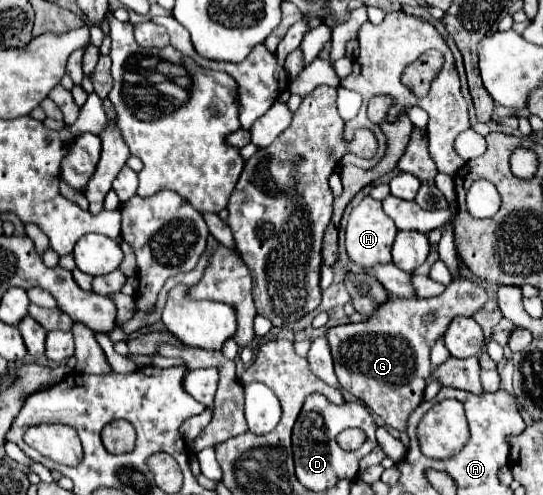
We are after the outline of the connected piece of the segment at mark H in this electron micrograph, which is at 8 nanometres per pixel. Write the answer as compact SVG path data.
M365 197L349 215L349 225L347 225L347 233L345 233L347 253L363 269L371 269L377 263L391 263L391 245L393 245L395 235L397 235L397 227L385 215L381 201L377 201L373 197Z

